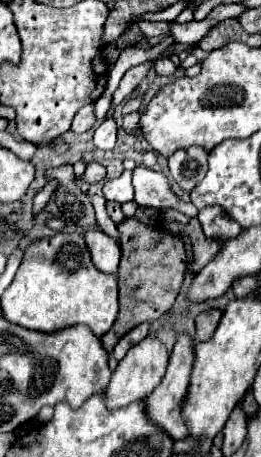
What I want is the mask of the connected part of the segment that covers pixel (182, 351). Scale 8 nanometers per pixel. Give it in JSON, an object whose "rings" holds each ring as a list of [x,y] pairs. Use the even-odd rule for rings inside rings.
{"rings":[[[179,334],[161,384],[151,392],[149,398],[145,398],[145,414],[147,414],[147,418],[155,426],[161,426],[161,430],[165,430],[173,440],[185,440],[187,438],[187,428],[183,424],[179,406],[181,406],[181,400],[185,398],[185,392],[187,392],[187,386],[189,386],[191,366],[193,366],[193,342],[189,340],[187,334]]]}

